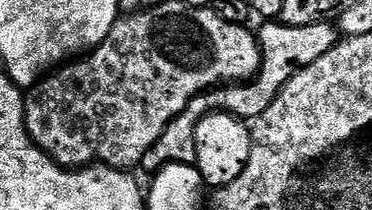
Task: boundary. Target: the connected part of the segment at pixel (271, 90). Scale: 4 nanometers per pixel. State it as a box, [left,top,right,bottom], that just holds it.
[141,20,340,172]

